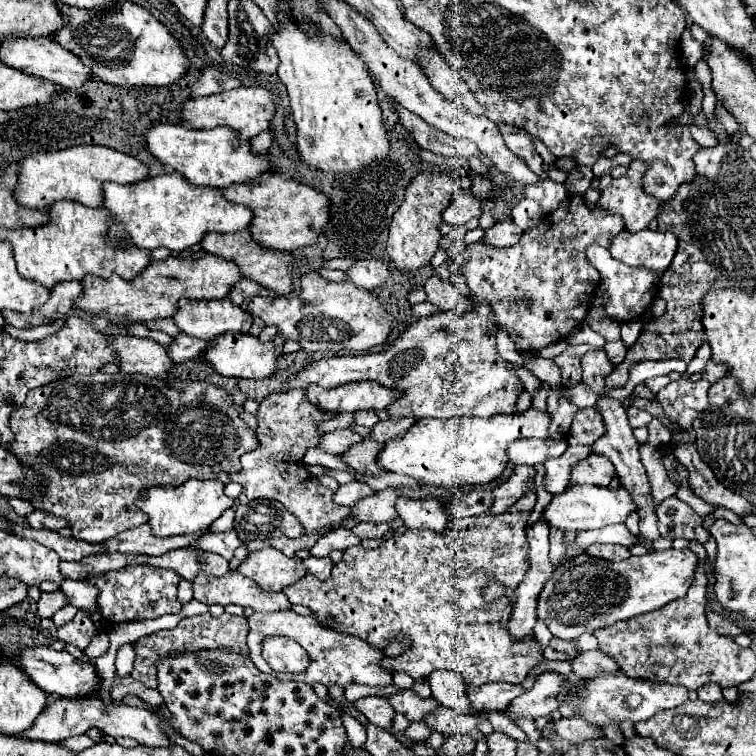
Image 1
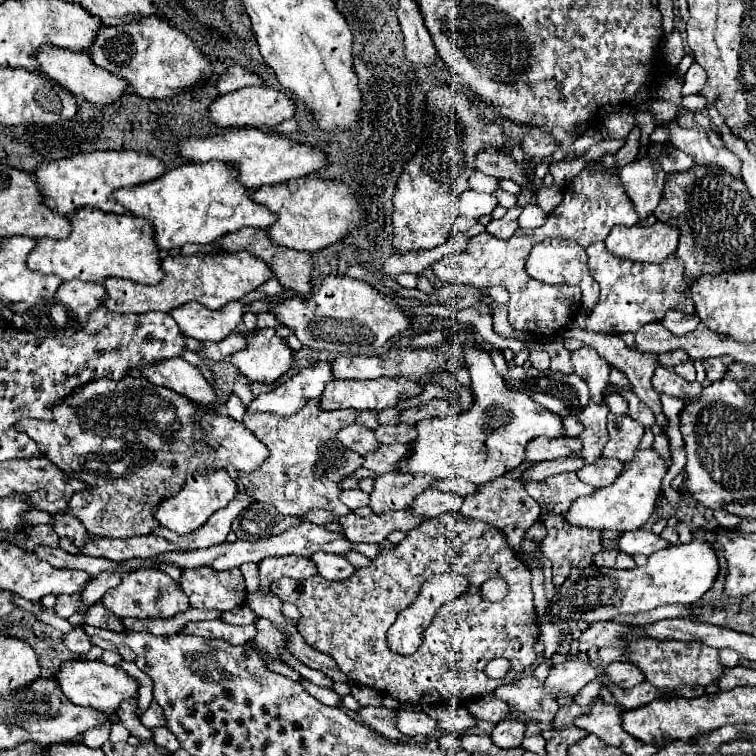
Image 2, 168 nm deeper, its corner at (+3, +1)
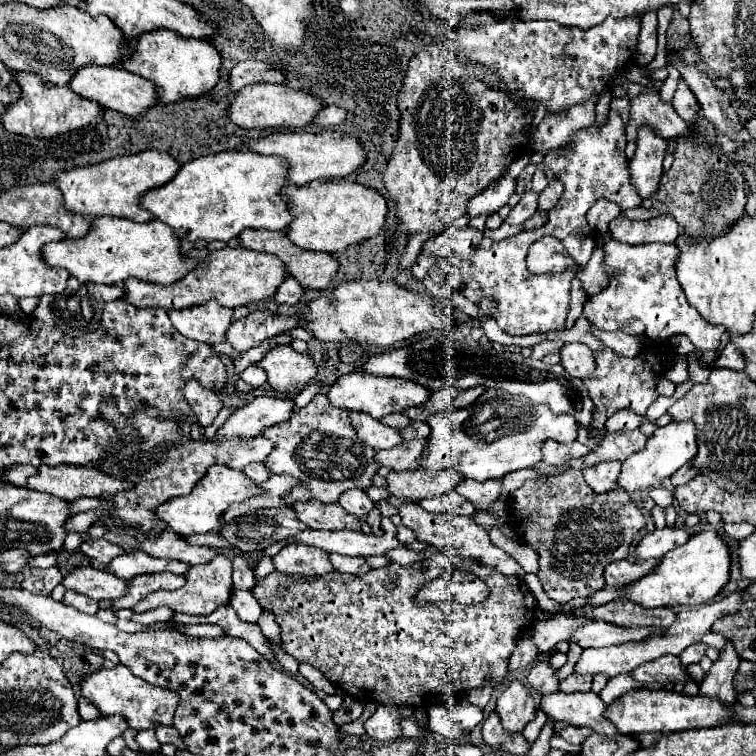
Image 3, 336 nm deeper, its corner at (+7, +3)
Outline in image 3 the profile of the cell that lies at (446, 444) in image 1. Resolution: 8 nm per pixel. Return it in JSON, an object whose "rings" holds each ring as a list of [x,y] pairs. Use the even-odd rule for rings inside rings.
{"rings":[[[487,389],[469,409],[443,411],[427,419],[431,427],[429,445],[423,451],[421,467],[453,467],[469,479],[501,479],[523,467],[539,463],[541,445],[547,439],[569,443],[577,439],[577,421],[571,415],[557,415],[547,405],[531,405],[525,397],[513,397],[501,389]]]}

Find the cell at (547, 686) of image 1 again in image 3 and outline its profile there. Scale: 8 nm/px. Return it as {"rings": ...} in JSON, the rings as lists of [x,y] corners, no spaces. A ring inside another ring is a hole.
{"rings":[[[743,591],[733,593],[729,597],[723,597],[721,601],[705,603],[699,607],[685,607],[679,611],[677,623],[673,623],[671,627],[659,629],[657,633],[653,633],[653,637],[647,637],[645,641],[631,641],[631,643],[613,645],[613,647],[601,647],[601,649],[583,649],[575,671],[577,673],[591,673],[591,675],[605,673],[607,677],[615,677],[619,673],[631,673],[633,669],[637,669],[637,665],[655,661],[661,655],[681,655],[681,651],[687,649],[691,643],[697,643],[697,641],[701,641],[701,637],[705,633],[711,633],[711,627],[717,619],[739,613],[741,607],[743,607]]]}

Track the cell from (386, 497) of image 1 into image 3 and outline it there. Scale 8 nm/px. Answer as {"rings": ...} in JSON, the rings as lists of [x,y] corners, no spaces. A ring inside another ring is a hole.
{"rings":[[[415,469],[415,471],[391,471],[387,475],[387,489],[395,497],[405,497],[413,501],[421,501],[427,497],[443,495],[457,487],[463,479],[455,469],[431,471],[431,469]]]}

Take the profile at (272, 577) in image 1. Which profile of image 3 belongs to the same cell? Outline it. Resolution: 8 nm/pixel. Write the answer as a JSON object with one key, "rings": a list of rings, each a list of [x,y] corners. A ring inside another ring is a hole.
{"rings":[[[295,543],[281,549],[273,557],[273,561],[277,571],[287,575],[325,575],[335,571],[329,561],[329,553],[303,543]]]}

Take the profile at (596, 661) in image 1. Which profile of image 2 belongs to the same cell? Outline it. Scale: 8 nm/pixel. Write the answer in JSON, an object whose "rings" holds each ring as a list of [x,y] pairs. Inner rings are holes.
{"rings":[[[609,663],[609,667],[605,667],[605,677],[621,689],[633,689],[645,679],[643,673],[633,667],[633,663]]]}

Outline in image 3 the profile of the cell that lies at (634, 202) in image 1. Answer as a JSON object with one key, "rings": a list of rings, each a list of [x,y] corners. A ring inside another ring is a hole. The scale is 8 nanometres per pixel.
{"rings":[[[649,125],[639,127],[637,151],[629,161],[631,183],[643,199],[657,191],[659,179],[663,175],[663,159],[667,155],[667,139],[659,137]]]}

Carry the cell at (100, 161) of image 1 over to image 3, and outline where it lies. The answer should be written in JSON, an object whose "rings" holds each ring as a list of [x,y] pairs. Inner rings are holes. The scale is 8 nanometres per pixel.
{"rings":[[[143,151],[137,155],[115,157],[115,159],[73,169],[73,171],[61,171],[55,183],[63,193],[65,207],[69,207],[73,213],[85,215],[87,219],[111,215],[111,217],[123,217],[137,223],[145,223],[155,217],[153,213],[141,207],[141,195],[169,183],[177,175],[179,167],[181,165],[167,153]]]}

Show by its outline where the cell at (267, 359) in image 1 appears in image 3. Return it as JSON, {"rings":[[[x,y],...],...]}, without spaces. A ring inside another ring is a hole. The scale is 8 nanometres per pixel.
{"rings":[[[275,347],[259,363],[267,371],[267,383],[281,393],[299,393],[317,375],[317,365],[309,355],[297,353],[293,347]]]}

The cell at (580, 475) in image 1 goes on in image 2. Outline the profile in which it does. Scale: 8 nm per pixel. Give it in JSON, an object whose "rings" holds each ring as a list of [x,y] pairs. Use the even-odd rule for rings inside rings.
{"rings":[[[601,457],[601,459],[597,459],[597,461],[591,463],[591,465],[583,465],[583,467],[577,471],[577,477],[579,477],[581,481],[593,485],[595,489],[599,489],[599,487],[611,485],[611,483],[617,479],[617,475],[621,473],[621,469],[623,469],[621,461],[609,459],[609,457]]]}

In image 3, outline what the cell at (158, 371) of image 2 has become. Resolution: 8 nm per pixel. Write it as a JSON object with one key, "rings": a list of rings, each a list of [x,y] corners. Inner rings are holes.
{"rings":[[[197,381],[185,383],[183,395],[185,395],[187,403],[191,405],[191,409],[195,411],[201,427],[209,427],[213,423],[213,419],[217,417],[217,413],[223,409],[221,397],[213,389],[205,389],[205,387],[197,385]]]}

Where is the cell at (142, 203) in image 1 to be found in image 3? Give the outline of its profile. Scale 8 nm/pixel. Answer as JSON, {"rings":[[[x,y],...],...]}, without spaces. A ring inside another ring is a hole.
{"rings":[[[223,151],[185,163],[163,187],[141,197],[141,205],[175,229],[183,241],[229,241],[243,229],[283,231],[293,221],[281,189],[287,187],[289,161],[253,151]]]}

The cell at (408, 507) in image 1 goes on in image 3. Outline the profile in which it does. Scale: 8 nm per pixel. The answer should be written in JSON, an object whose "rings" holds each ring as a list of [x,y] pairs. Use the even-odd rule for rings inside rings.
{"rings":[[[455,489],[445,495],[423,499],[421,507],[429,513],[449,513],[449,515],[467,515],[467,517],[475,513],[475,505],[469,499],[461,497]]]}

